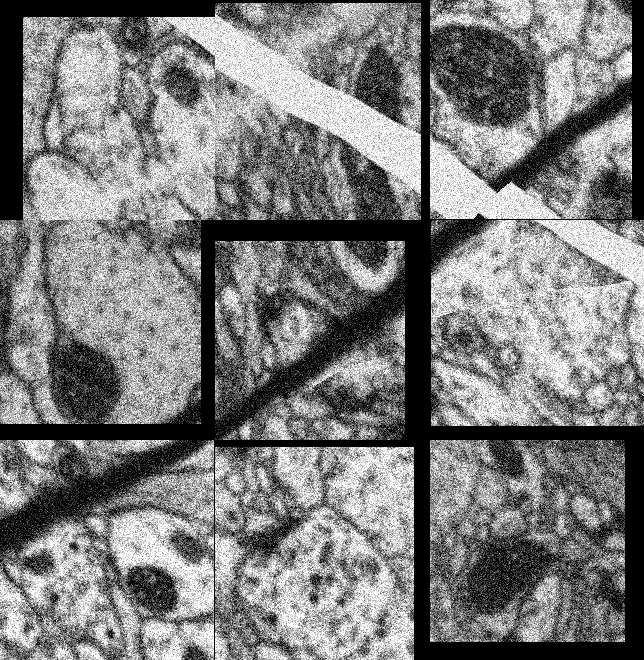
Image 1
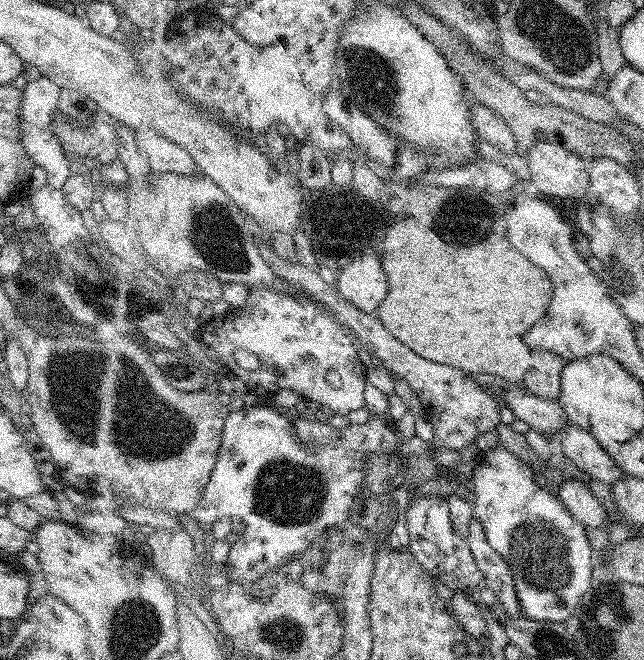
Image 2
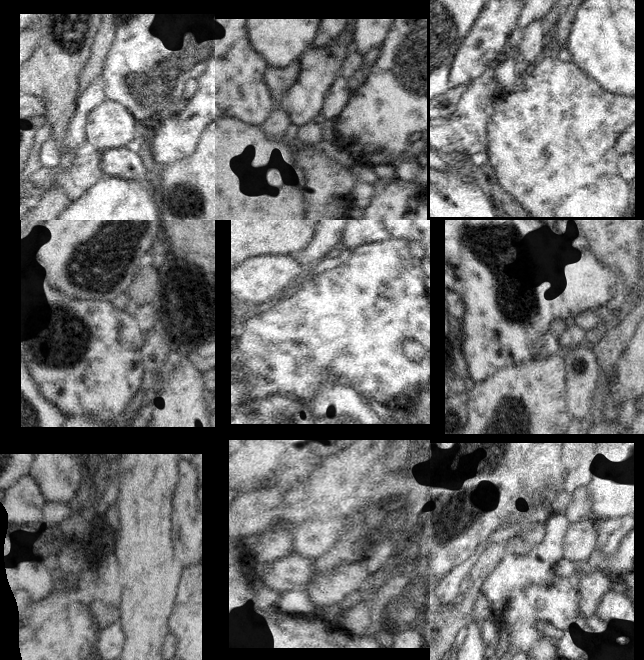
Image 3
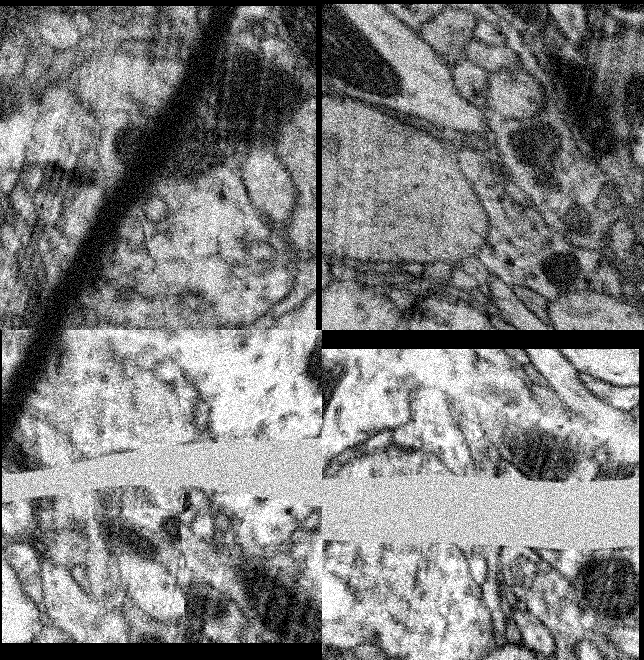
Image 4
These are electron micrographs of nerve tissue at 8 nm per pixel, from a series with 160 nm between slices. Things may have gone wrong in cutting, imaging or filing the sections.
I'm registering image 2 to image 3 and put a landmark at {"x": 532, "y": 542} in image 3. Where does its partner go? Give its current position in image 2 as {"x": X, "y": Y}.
{"x": 27, "y": 461}

